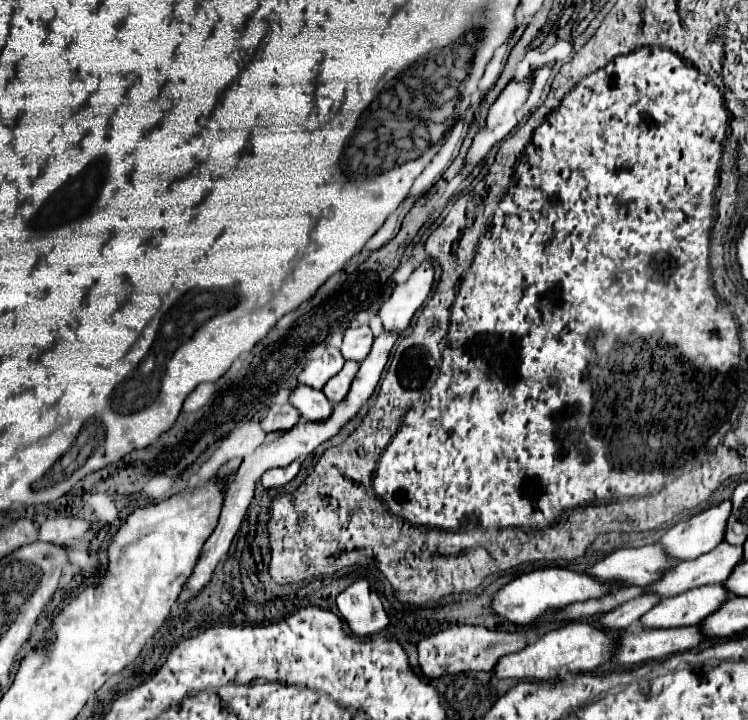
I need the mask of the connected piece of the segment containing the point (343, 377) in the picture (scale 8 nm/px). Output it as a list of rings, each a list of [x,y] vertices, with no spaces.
[[[346,361],[344,369],[342,369],[336,377],[332,377],[332,381],[328,381],[328,385],[322,389],[324,395],[328,397],[328,401],[332,401],[332,403],[344,401],[344,397],[348,395],[350,383],[352,383],[352,379],[356,377],[356,373],[358,373],[358,363]]]

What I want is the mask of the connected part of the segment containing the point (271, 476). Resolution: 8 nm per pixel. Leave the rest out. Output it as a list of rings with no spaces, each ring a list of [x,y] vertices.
[[[292,463],[288,467],[276,467],[276,469],[268,469],[264,475],[262,475],[262,485],[266,489],[272,489],[272,487],[282,487],[286,483],[290,483],[298,471],[300,471],[300,463]]]

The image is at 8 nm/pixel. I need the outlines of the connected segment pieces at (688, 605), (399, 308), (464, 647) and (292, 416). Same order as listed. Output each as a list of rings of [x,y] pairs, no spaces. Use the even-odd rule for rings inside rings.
[[[722,583],[696,587],[688,593],[668,597],[660,605],[652,607],[642,617],[642,625],[648,629],[696,625],[698,621],[704,621],[708,615],[716,613],[730,597],[730,591]]]
[[[424,261],[412,271],[406,283],[394,287],[390,299],[382,305],[378,313],[382,317],[384,329],[404,331],[410,325],[414,313],[430,295],[434,283],[434,271],[436,271],[434,263]]]
[[[454,625],[450,629],[444,629],[436,635],[430,635],[418,643],[418,655],[420,655],[420,667],[426,677],[436,679],[448,673],[460,673],[460,671],[492,671],[500,657],[508,653],[522,651],[528,645],[528,637],[524,631],[492,631],[484,625]]]
[[[290,403],[286,405],[272,405],[266,419],[262,421],[262,429],[266,433],[272,431],[290,431],[300,421],[300,413]]]

